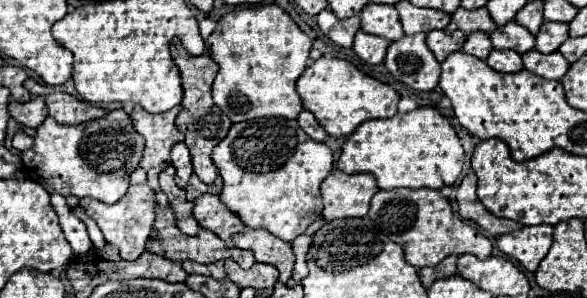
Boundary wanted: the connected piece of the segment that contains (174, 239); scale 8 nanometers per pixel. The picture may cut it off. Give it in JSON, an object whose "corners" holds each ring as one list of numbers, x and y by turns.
{"corners":[[158,209,156,211,156,221,154,221,150,239,146,243,146,249,152,251,152,253,162,255,166,259,172,259,172,261,192,259,192,261,198,261,198,263,216,263,216,261,224,261,224,259,234,259,242,269,248,269,252,263,256,263,256,259,252,257,252,253,248,253,246,249,236,249,236,247,228,249,224,245,224,241,220,241,220,237,216,237,208,229,200,229,200,233,194,235,194,237,188,237,188,235,180,233,172,209]]}

